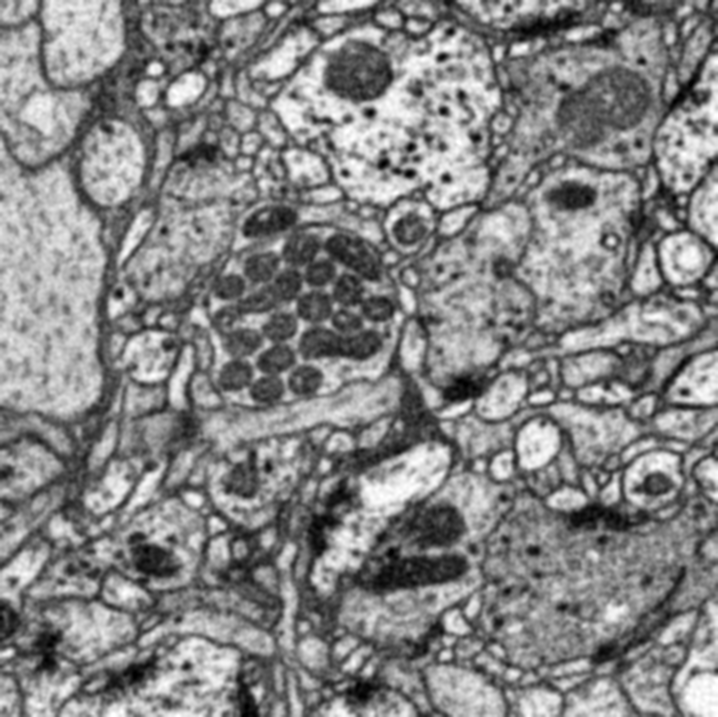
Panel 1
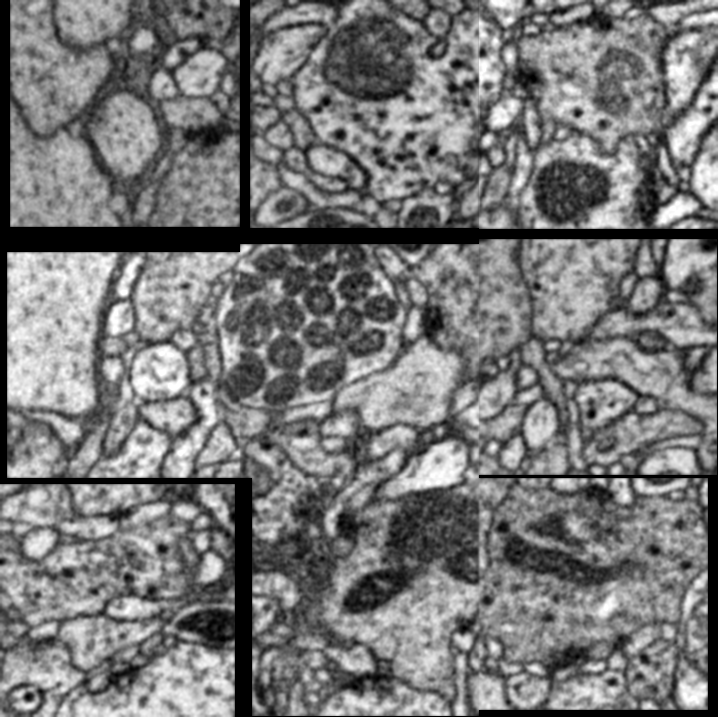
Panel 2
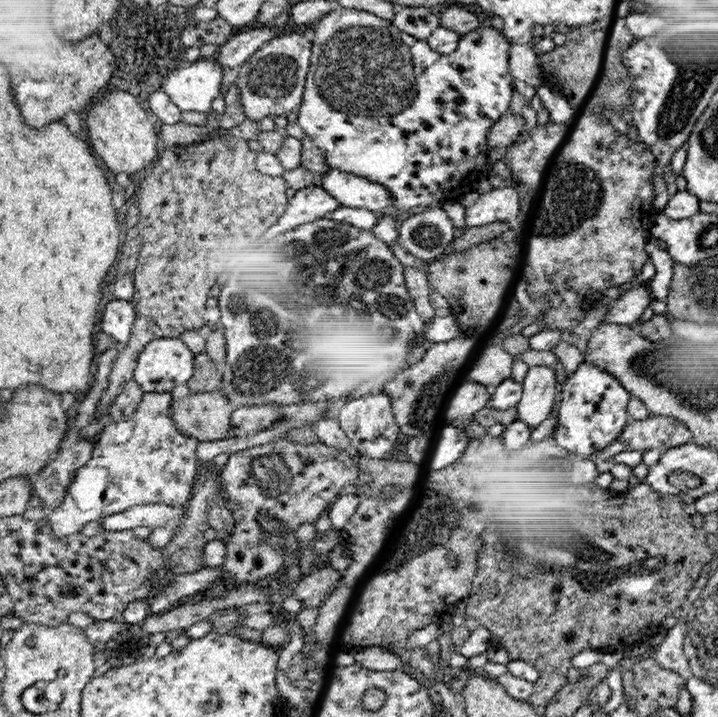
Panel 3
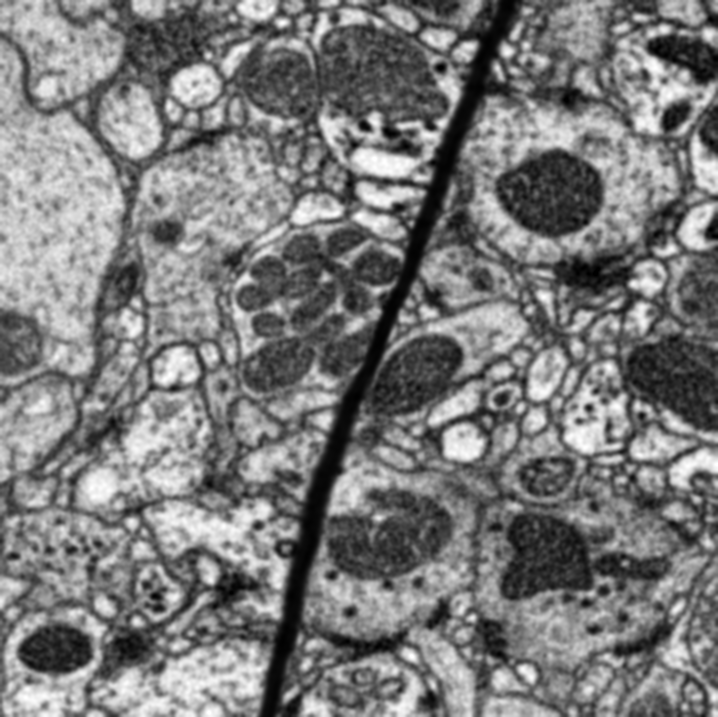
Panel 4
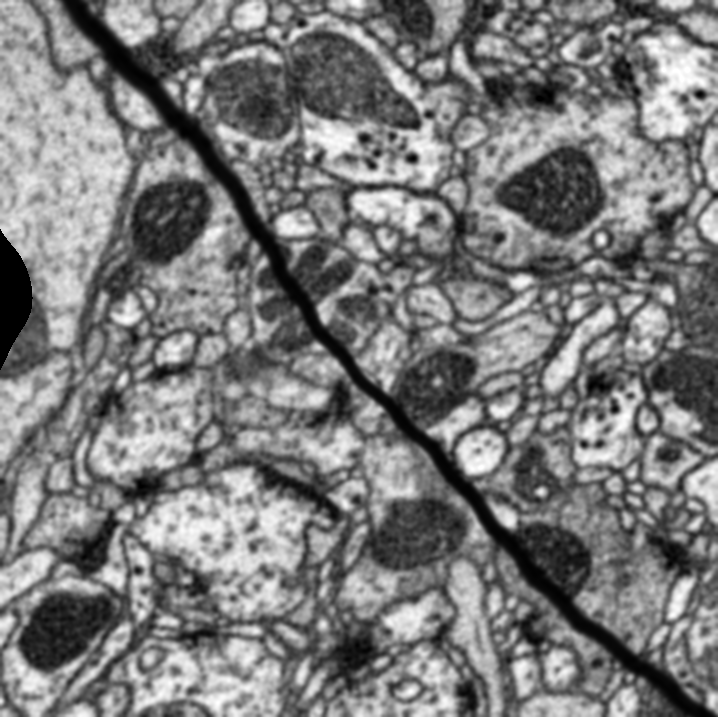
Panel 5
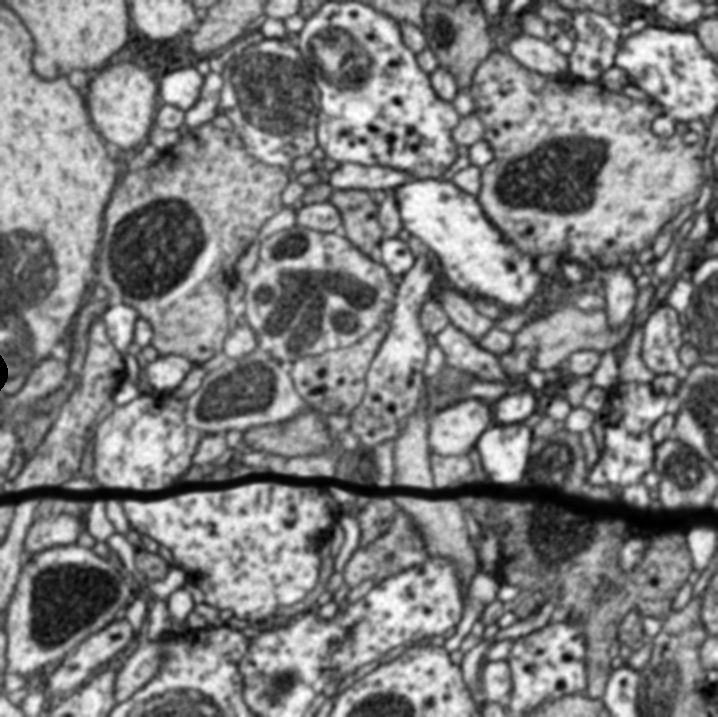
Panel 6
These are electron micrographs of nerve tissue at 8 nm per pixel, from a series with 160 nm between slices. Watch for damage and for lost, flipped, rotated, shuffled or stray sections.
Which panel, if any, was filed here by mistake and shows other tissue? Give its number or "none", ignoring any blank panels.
none

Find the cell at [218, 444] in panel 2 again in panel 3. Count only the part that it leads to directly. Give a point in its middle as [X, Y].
[246, 420]

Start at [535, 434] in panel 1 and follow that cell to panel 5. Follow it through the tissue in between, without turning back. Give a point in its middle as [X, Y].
[562, 369]

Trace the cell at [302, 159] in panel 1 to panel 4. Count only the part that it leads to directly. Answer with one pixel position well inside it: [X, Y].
[404, 201]

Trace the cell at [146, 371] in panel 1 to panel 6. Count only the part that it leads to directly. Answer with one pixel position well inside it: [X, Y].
[165, 376]

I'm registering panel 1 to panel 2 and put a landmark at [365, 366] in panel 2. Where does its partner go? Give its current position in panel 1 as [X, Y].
[366, 362]

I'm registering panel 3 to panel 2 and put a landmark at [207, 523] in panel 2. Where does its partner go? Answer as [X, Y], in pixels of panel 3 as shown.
[223, 522]

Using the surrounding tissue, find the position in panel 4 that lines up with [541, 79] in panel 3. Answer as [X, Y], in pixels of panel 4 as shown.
[505, 66]

